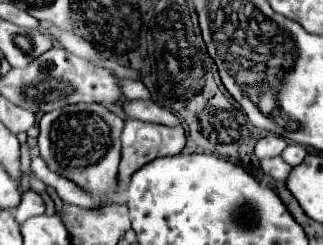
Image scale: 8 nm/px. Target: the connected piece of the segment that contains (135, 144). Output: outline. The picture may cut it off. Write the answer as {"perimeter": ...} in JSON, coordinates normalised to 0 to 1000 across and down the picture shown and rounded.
{"perimeter":[[[393,494],[381,551],[381,649],[375,649],[375,682],[368,682],[368,780],[362,788],[337,788],[337,812],[350,829],[387,829],[387,771],[393,747],[406,731],[406,714],[437,690],[443,673],[455,673],[461,657],[486,649],[486,641],[517,641],[517,633],[554,633],[560,608],[573,600],[573,543],[567,527],[529,527],[517,510],[480,510],[480,502],[449,502],[449,494]]]}

